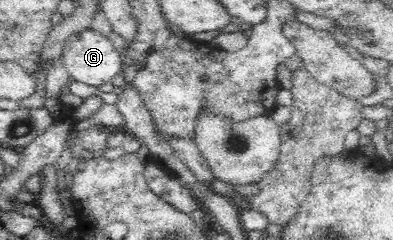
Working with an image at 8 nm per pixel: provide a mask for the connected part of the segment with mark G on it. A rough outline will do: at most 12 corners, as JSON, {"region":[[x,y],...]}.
{"region":[[90,28],[60,56],[74,81],[95,88],[124,68],[122,53]]}

